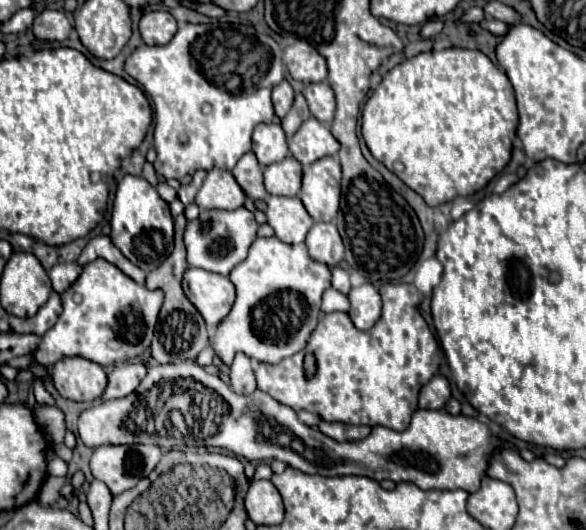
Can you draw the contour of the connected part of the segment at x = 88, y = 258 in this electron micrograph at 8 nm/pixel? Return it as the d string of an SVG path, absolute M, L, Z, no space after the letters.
M99 236L99 238L93 238L89 240L89 244L83 248L81 256L77 258L79 264L89 264L97 258L103 258L107 262L111 262L113 266L117 266L123 274L127 274L131 280L135 280L137 284L145 284L145 272L141 268L137 268L135 264L131 264L109 240L109 236Z

